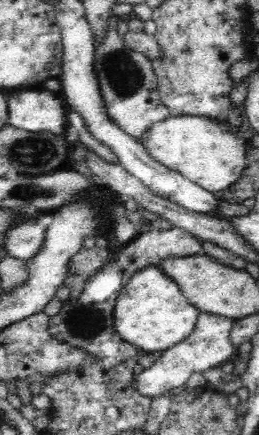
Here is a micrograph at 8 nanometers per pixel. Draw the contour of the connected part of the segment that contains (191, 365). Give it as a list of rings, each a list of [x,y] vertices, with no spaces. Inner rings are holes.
[[[200,312],[195,329],[181,343],[166,349],[153,365],[135,375],[133,388],[142,396],[150,398],[167,395],[182,390],[193,373],[204,372],[236,359],[239,355],[238,348],[229,338],[234,322],[233,318]]]

